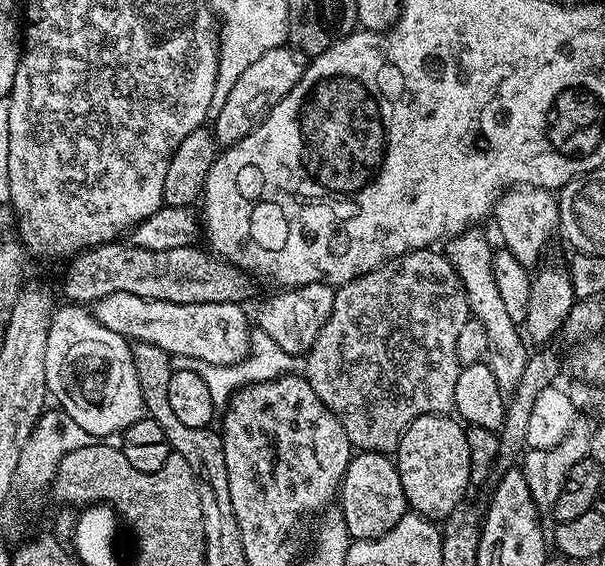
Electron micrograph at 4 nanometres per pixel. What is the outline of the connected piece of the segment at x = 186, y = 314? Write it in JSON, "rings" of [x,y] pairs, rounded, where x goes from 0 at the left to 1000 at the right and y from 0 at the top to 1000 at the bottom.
{"rings":[[[183,518],[177,525],[160,530],[152,537],[150,555],[172,574],[177,581],[183,581],[183,588],[197,588],[210,602],[225,602],[230,606],[248,606],[263,617],[269,617],[283,631],[293,627],[299,634],[327,634],[327,643],[337,645],[347,641],[360,652],[383,650],[387,641],[400,640],[413,625],[415,604],[412,606],[412,571],[415,578],[415,564],[405,558],[407,544],[397,535],[284,535],[283,532],[256,532],[255,528],[238,528],[236,525],[223,525],[223,518]]]}

